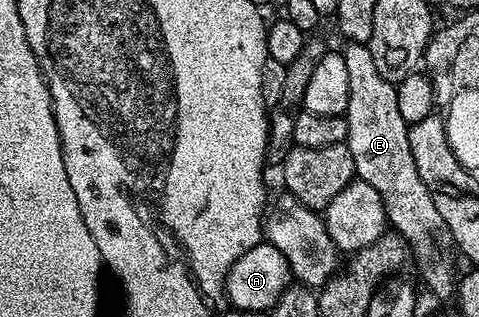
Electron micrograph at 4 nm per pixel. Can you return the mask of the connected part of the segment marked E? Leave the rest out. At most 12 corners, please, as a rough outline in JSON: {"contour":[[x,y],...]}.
{"contour":[[346,44],[355,174],[439,299],[456,294],[452,246],[417,173],[396,84]]}

